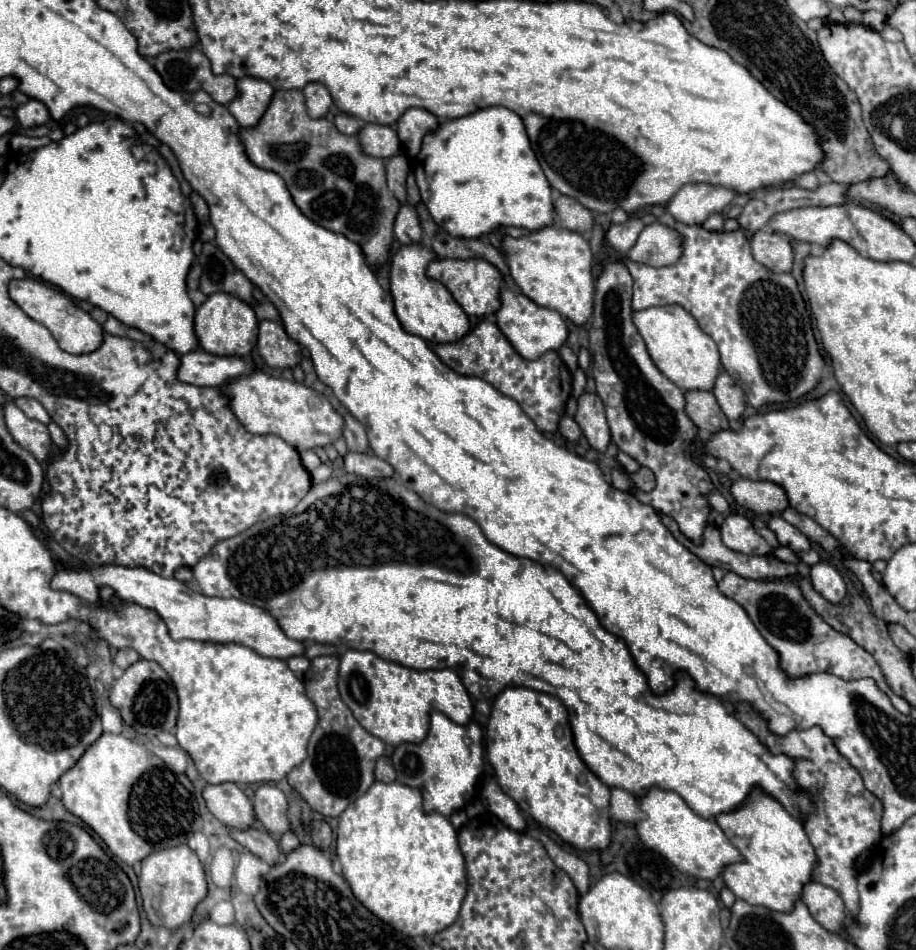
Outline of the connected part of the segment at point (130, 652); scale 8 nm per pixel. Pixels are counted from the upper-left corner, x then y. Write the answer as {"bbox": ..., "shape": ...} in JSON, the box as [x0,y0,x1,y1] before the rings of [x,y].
{"bbox":[113,649,139,669],"shape":[[[119,649],[117,651],[117,655],[113,657],[113,661],[115,661],[115,665],[119,667],[119,669],[127,669],[131,663],[135,663],[139,659],[139,653],[135,651],[135,649]]]}

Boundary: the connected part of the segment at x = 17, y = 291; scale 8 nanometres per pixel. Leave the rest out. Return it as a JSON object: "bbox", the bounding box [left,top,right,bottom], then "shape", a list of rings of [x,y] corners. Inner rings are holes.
{"bbox":[9,279,103,355],"shape":[[[13,279],[9,283],[9,295],[31,319],[45,325],[51,331],[51,335],[57,339],[63,351],[73,353],[73,355],[83,355],[101,347],[103,327],[89,313],[79,309],[71,297],[65,297],[55,287],[37,279]]]}

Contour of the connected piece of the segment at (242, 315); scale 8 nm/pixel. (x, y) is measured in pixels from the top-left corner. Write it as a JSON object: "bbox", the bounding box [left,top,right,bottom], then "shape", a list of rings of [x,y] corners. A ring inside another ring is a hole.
{"bbox":[195,293,257,357],"shape":[[[215,293],[195,313],[195,335],[199,345],[213,355],[235,355],[245,357],[257,345],[257,317],[249,303],[237,299],[235,295]]]}

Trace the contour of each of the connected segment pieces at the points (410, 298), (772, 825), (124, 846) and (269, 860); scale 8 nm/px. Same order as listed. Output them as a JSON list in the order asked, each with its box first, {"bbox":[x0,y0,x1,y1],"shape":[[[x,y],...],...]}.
[{"bbox":[389,243,469,343],"shape":[[[419,243],[401,245],[401,249],[393,255],[389,269],[389,283],[395,301],[395,315],[401,327],[413,335],[419,335],[433,343],[453,343],[459,341],[469,331],[469,319],[465,311],[459,307],[459,303],[455,303],[453,295],[439,281],[429,279],[423,273],[423,267],[427,267],[435,259],[439,259],[435,251]]]},{"bbox":[715,789,817,913],"shape":[[[753,789],[743,807],[733,813],[717,815],[715,821],[745,857],[743,863],[733,863],[723,871],[727,887],[751,905],[791,913],[795,903],[801,899],[803,887],[813,879],[813,869],[817,867],[817,855],[805,835],[803,823],[793,819],[779,801],[759,789]]]},{"bbox":[59,733,197,865],"shape":[[[103,733],[95,743],[91,743],[91,747],[87,747],[87,751],[81,755],[81,759],[79,759],[69,771],[65,771],[65,773],[59,777],[59,787],[61,787],[61,793],[63,793],[61,801],[63,801],[65,809],[71,811],[73,815],[77,815],[79,819],[83,819],[83,821],[105,841],[105,845],[111,849],[111,853],[117,855],[117,857],[119,857],[121,861],[125,861],[127,865],[133,865],[133,863],[145,859],[145,857],[147,857],[149,853],[153,853],[153,851],[161,851],[161,849],[167,849],[167,847],[183,845],[183,843],[187,843],[187,839],[189,839],[189,835],[191,835],[191,825],[193,825],[193,821],[195,821],[195,809],[197,809],[191,781],[189,781],[185,775],[175,775],[175,773],[173,773],[155,753],[151,753],[145,745],[133,743],[133,741],[129,741],[127,737],[123,737],[123,735]]]},{"bbox":[231,827,281,865],"shape":[[[249,827],[249,829],[245,829],[245,831],[235,831],[235,829],[231,829],[231,833],[233,833],[233,837],[235,837],[243,847],[247,847],[253,855],[257,855],[259,859],[263,859],[267,865],[279,863],[281,851],[279,851],[277,841],[275,841],[269,833],[257,829],[257,827]]]}]

